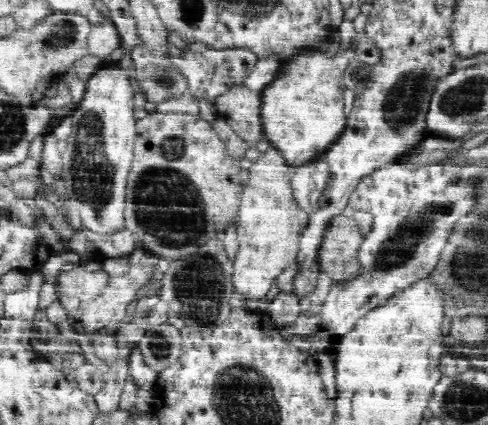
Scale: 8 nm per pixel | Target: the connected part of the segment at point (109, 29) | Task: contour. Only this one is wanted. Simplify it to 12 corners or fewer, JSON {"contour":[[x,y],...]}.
{"contour":[[112,18],[92,24],[88,51],[100,61],[119,47]]}

